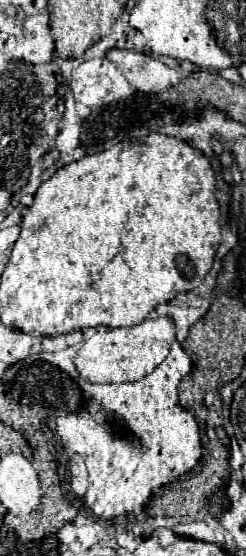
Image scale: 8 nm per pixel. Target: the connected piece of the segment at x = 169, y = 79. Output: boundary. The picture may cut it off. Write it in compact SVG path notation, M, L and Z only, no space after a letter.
M112 49L108 57L120 67L128 83L140 93L160 93L174 87L180 81L180 73L164 65L158 57L150 57L138 51Z

